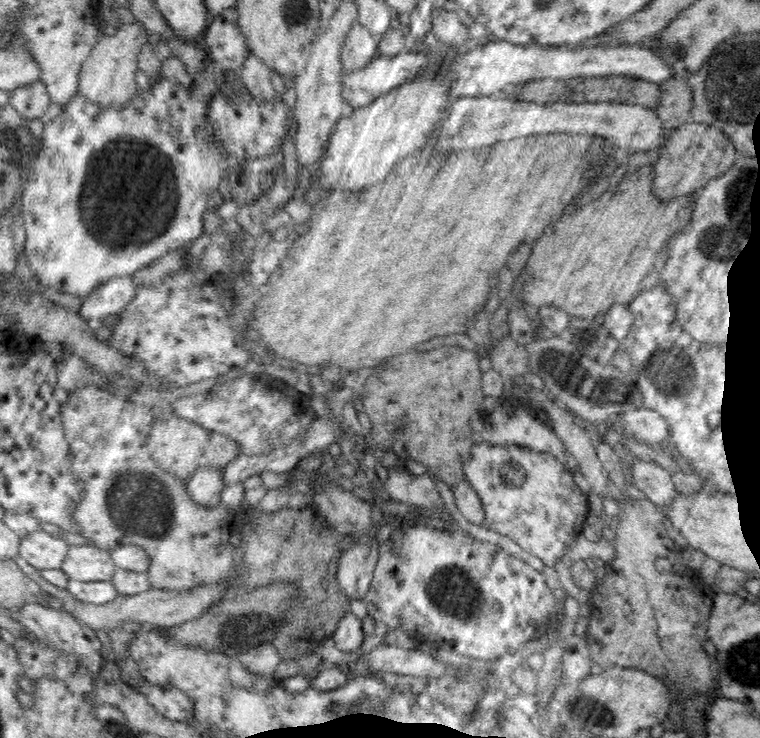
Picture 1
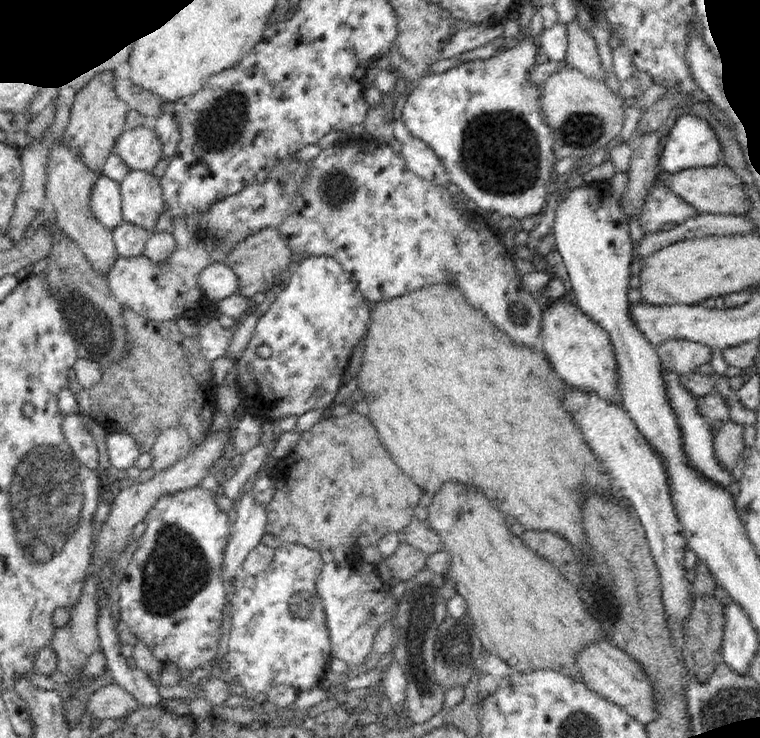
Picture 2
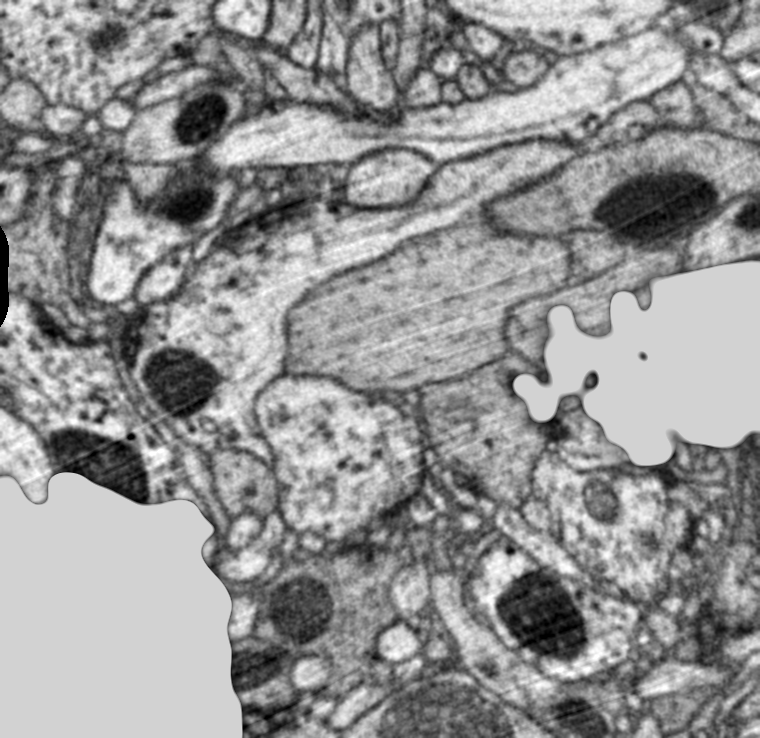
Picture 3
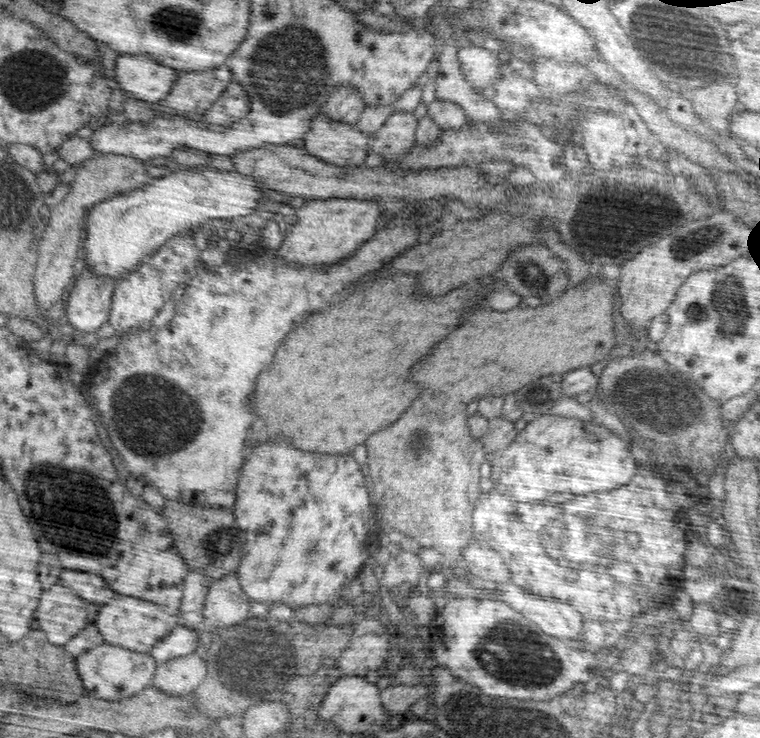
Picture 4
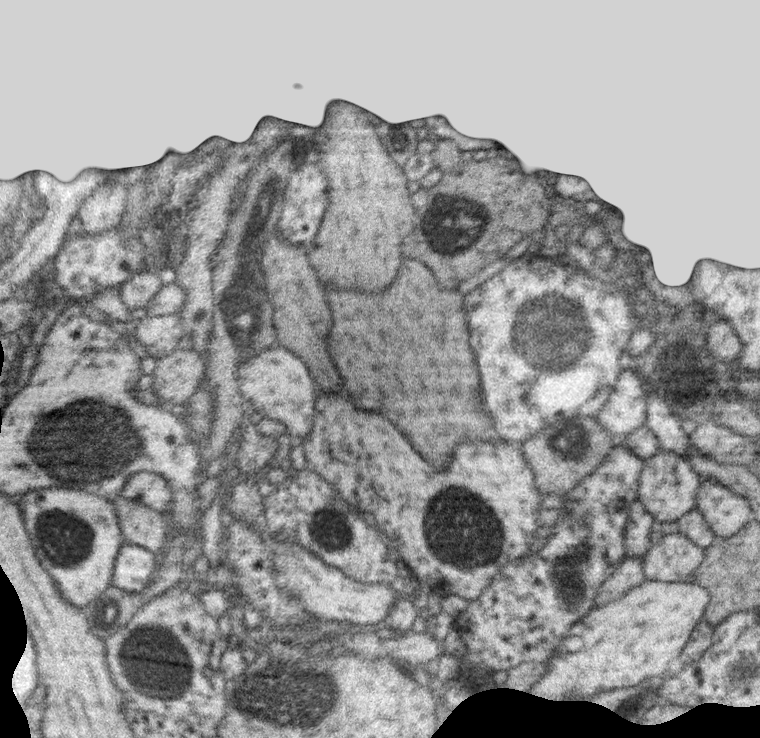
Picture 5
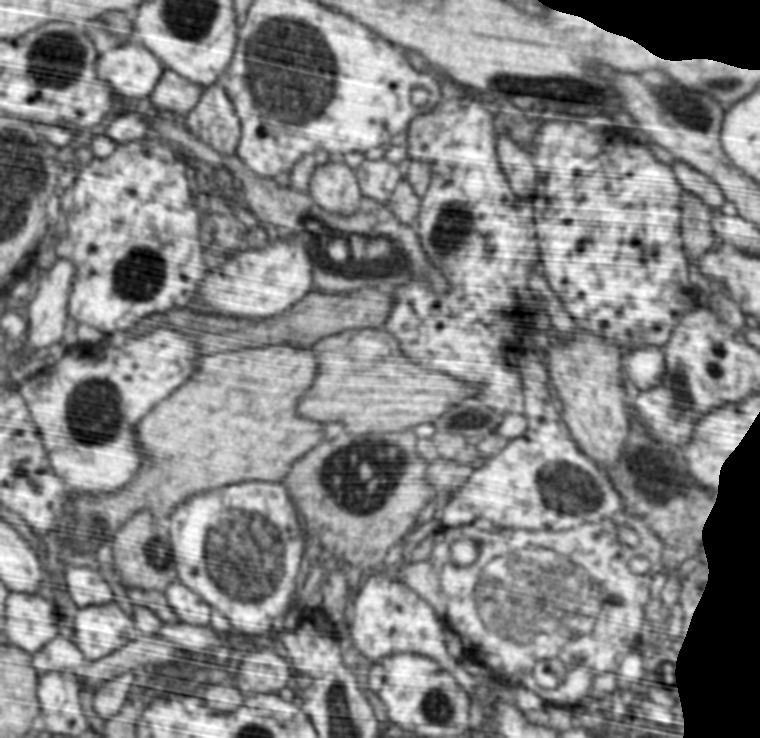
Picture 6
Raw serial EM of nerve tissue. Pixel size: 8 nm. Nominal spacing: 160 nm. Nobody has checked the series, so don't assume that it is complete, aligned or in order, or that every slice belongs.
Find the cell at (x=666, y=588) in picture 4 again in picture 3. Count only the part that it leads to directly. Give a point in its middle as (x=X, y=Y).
(x=625, y=527)

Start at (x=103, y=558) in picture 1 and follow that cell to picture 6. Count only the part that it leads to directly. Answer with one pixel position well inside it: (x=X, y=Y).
(x=101, y=631)

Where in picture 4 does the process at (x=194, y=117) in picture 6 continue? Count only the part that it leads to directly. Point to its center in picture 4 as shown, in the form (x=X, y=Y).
(x=232, y=108)

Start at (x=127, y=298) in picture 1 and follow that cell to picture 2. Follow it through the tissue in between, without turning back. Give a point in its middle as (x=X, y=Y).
(x=421, y=161)

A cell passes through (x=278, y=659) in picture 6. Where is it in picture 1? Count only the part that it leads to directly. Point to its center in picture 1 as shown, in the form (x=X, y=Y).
(x=356, y=571)

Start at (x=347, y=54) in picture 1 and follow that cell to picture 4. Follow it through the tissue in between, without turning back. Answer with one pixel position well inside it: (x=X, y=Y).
(x=395, y=139)

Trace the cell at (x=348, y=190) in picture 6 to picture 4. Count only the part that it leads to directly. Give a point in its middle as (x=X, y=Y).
(x=346, y=146)

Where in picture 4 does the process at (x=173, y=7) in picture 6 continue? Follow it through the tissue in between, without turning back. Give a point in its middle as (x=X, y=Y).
(x=191, y=32)

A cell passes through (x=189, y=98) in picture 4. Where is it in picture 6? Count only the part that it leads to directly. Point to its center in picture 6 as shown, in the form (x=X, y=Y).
(x=174, y=94)

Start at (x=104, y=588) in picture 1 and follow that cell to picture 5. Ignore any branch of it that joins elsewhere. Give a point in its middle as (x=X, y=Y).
(x=726, y=511)

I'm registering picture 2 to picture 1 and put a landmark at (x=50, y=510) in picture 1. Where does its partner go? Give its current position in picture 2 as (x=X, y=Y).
(x=201, y=150)

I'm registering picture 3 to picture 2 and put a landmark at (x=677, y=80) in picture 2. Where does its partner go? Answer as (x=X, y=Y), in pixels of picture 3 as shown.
(x=189, y=5)

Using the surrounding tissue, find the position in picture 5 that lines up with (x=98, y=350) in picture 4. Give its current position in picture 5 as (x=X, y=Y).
(x=420, y=579)

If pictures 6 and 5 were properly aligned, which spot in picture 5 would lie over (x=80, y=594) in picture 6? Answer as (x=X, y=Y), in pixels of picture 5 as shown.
(x=644, y=512)

